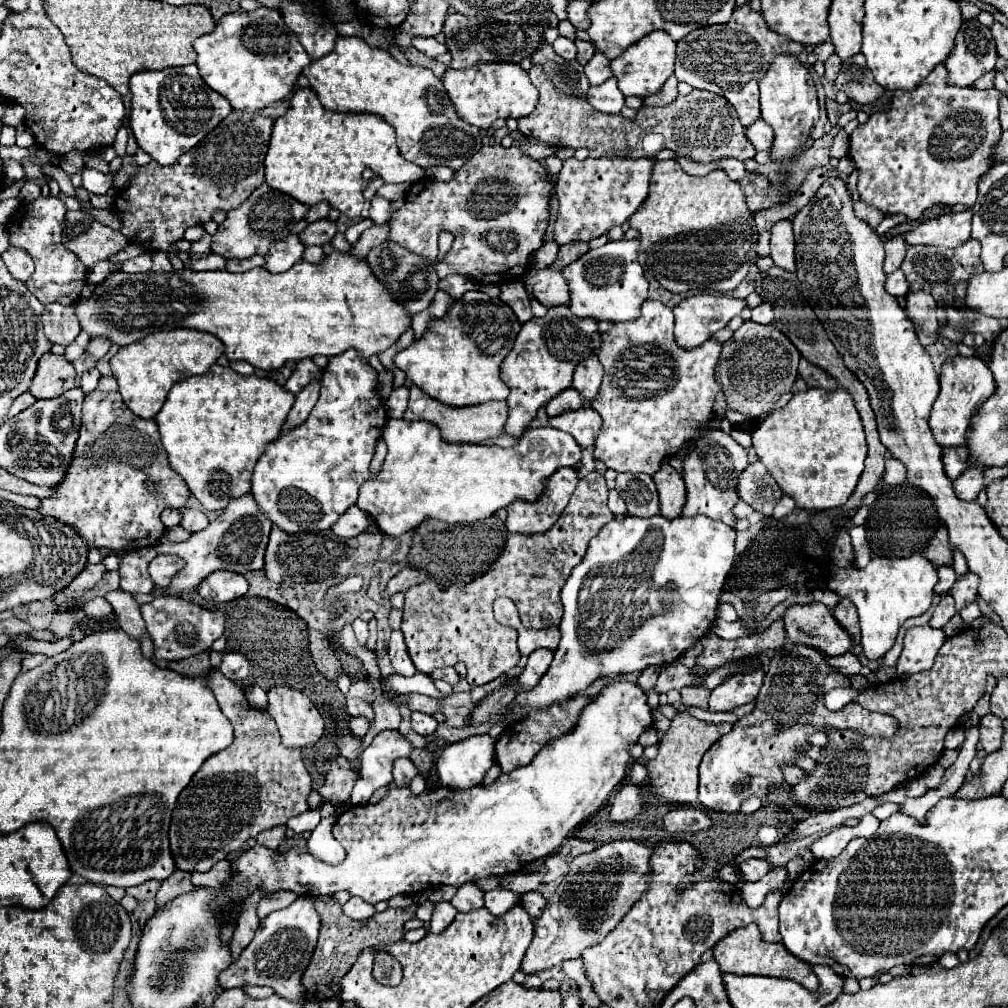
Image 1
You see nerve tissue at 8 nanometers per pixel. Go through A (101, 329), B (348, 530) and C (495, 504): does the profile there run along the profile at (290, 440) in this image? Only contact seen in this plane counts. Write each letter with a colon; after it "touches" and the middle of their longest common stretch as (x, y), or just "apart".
A: touches (355, 351)
B: touches (341, 514)
C: touches (359, 488)

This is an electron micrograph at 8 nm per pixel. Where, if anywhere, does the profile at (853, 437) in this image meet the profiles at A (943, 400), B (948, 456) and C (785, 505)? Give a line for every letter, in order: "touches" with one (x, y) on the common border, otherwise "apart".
A: apart
B: apart
C: touches (791, 497)

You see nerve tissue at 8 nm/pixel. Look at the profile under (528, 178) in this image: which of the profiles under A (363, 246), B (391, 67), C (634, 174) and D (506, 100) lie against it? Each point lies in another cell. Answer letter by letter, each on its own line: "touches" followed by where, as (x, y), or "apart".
A: touches (389, 230)
B: touches (464, 163)
C: touches (554, 186)
D: apart

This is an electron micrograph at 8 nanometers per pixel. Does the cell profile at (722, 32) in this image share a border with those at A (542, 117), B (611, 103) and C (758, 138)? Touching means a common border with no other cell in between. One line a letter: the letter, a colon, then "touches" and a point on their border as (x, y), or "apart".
A: touches (726, 100)
B: apart
C: touches (753, 122)

